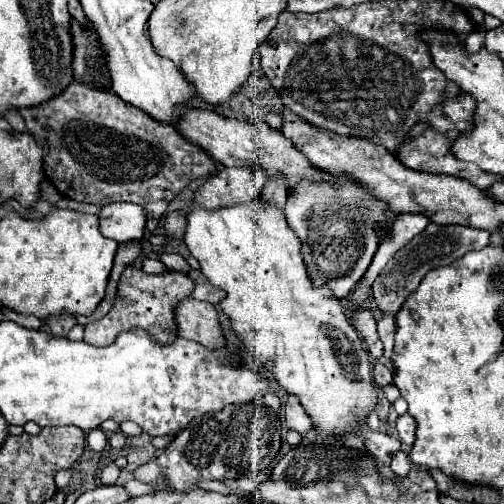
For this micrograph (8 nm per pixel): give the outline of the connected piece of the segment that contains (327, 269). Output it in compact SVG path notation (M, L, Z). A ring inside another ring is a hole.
M337 178L337 186L333 186L333 182L321 186L301 182L297 190L289 192L285 216L303 244L301 252L313 284L329 286L337 298L343 298L365 276L379 246L377 226L387 222L389 210L385 210L381 202L373 202L373 198L365 198L351 182ZM361 226L363 230L359 230Z

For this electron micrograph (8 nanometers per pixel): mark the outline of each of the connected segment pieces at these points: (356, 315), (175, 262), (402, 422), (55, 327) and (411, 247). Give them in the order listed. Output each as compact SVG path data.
M359 308L359 310L353 310L353 312L349 314L349 320L351 320L351 324L357 328L357 332L361 334L361 338L365 340L371 356L379 360L379 358L383 356L383 344L381 344L381 340L379 340L379 336L377 336L373 312L367 310L367 308Z
M161 252L161 254L159 254L159 260L161 260L169 270L177 270L177 272L185 272L185 274L191 270L189 264L185 262L185 258L179 256L179 254L167 254L167 252Z
M403 414L397 418L397 436L403 444L411 446L413 444L413 434L415 434L415 420L409 414Z
M61 316L61 318L51 318L51 320L47 320L47 324L49 324L49 328L51 328L51 332L53 332L55 336L67 338L69 330L71 330L77 322L75 322L75 318L71 318L71 316Z
M429 224L421 234L417 234L411 242L407 242L381 270L381 274L375 278L371 286L371 300L375 302L377 310L397 314L409 294L413 294L423 280L423 276L439 266L449 266L451 262L459 260L463 254L471 250L481 250L489 244L489 232L481 228L469 228L469 226L459 226L459 224L449 224L449 226L437 226Z

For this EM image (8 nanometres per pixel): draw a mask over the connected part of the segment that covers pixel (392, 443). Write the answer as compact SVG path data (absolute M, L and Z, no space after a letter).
M367 424L363 426L363 438L365 438L365 446L369 448L369 452L385 466L389 466L393 456L401 450L401 442L397 438L383 434L383 432L371 432Z

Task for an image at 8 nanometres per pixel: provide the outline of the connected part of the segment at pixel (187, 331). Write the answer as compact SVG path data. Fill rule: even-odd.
M185 298L177 308L179 336L193 340L209 350L219 350L225 346L225 336L219 326L217 310L209 302L195 298Z

